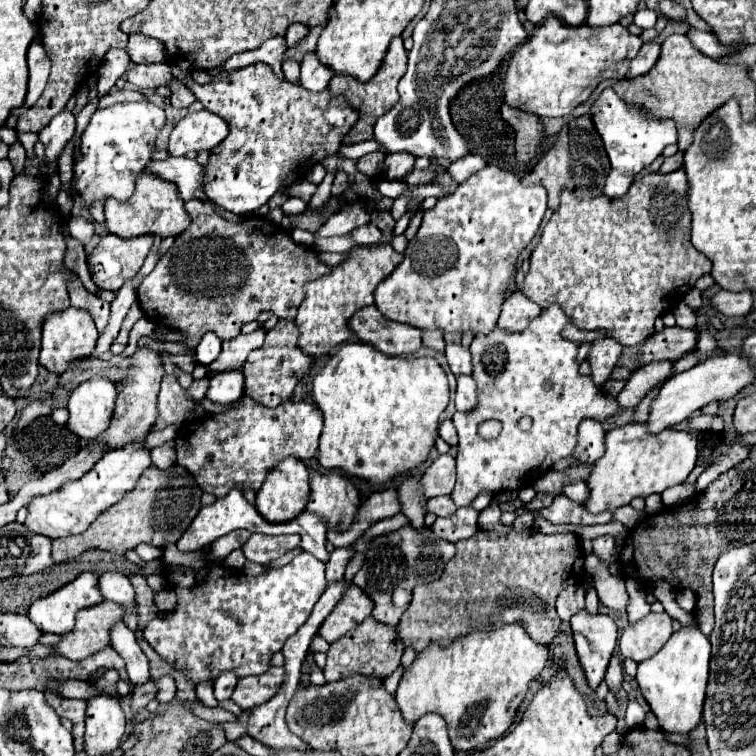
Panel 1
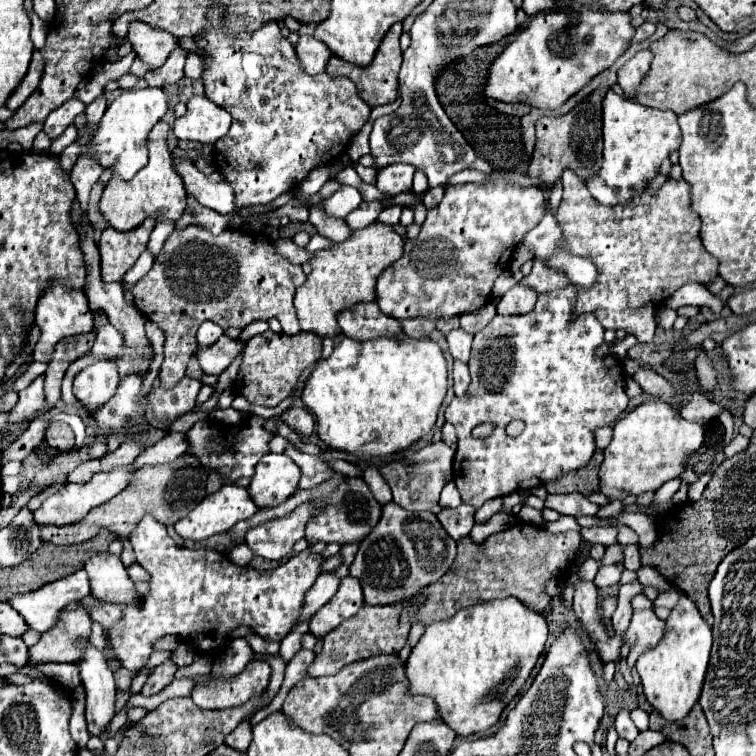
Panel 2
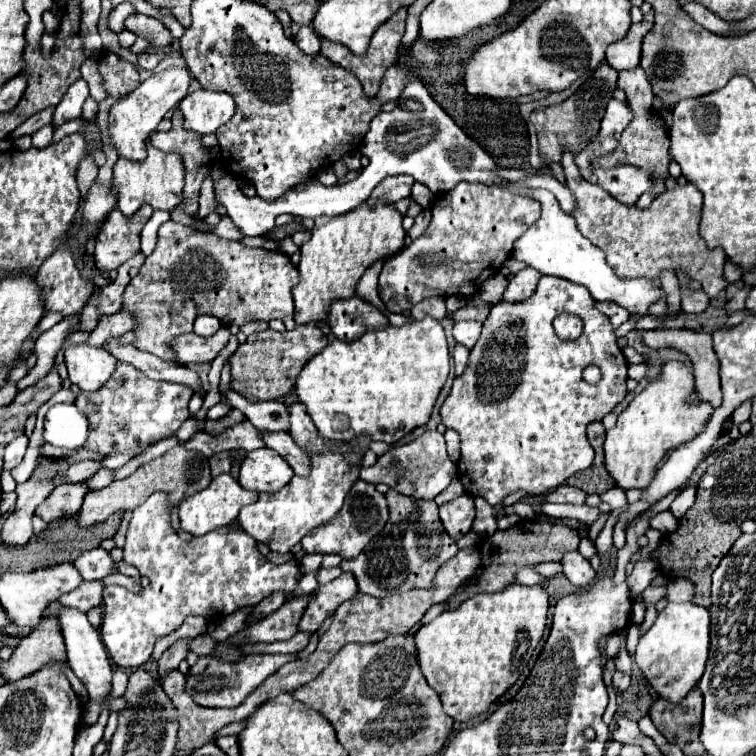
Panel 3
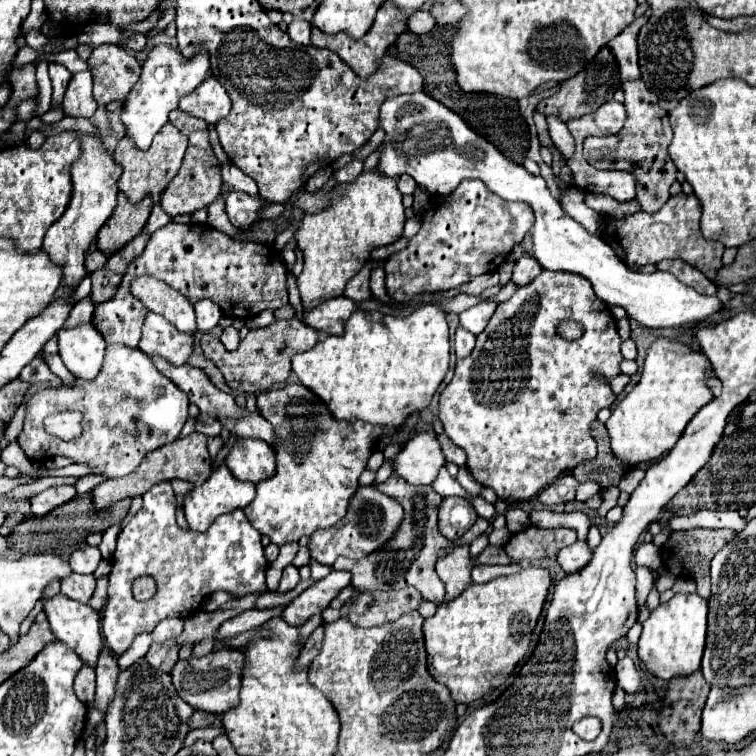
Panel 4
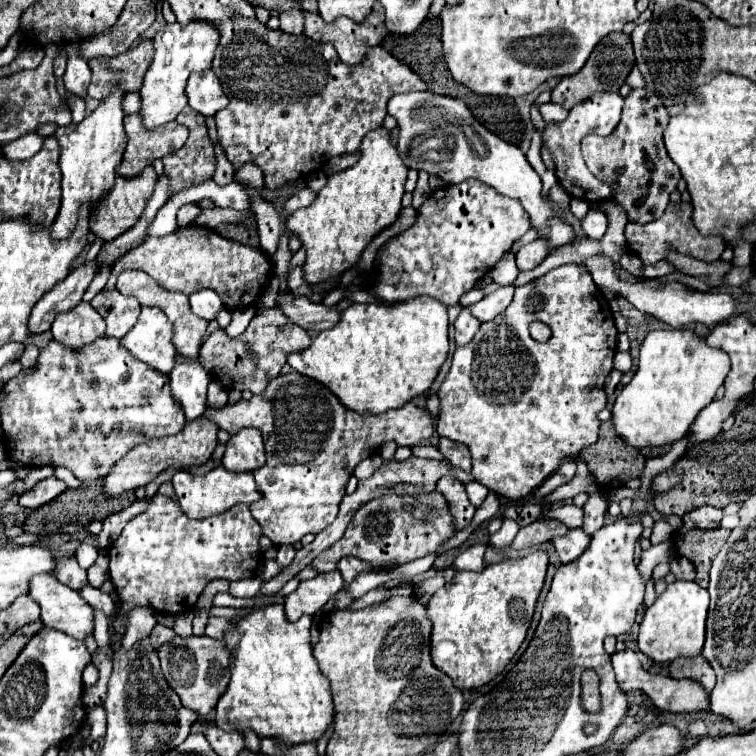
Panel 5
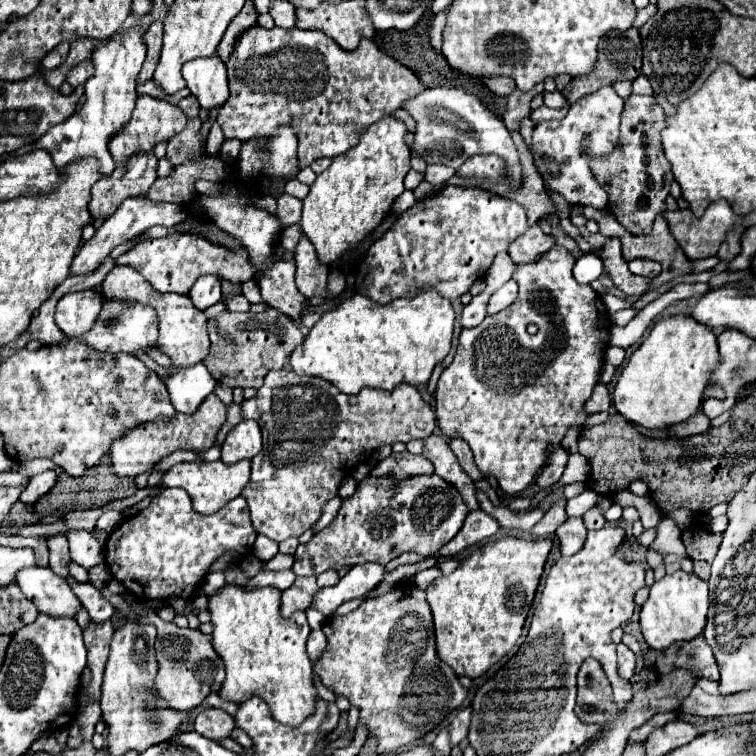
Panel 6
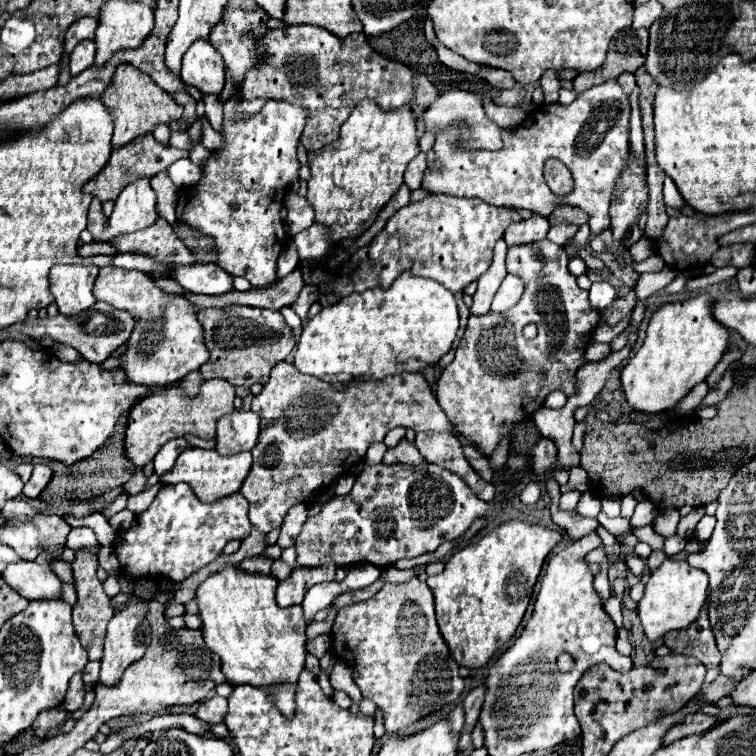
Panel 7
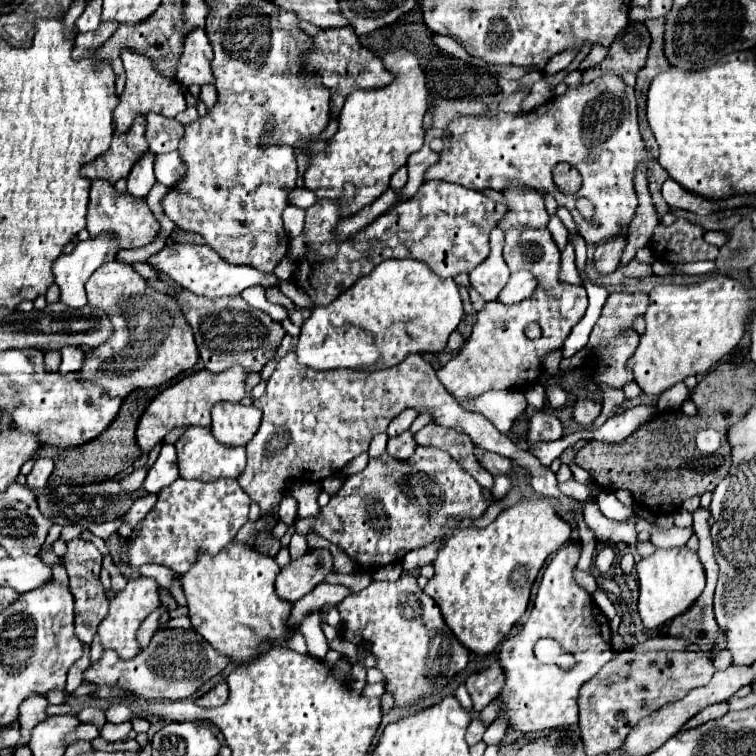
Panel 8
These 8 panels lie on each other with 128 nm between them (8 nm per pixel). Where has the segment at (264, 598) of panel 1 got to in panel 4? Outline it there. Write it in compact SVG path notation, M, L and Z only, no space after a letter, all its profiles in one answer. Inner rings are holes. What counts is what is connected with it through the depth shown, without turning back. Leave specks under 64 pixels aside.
M162 482L152 486L144 496L144 506L138 510L138 514L122 528L116 544L116 552L112 556L112 572L110 572L110 586L108 586L108 604L102 612L102 634L106 638L106 646L114 654L122 654L130 648L132 640L140 632L152 632L154 626L162 618L188 618L192 612L198 612L202 600L216 592L236 592L236 598L248 594L248 592L264 592L266 590L266 568L268 562L264 558L262 548L262 534L248 524L248 518L244 516L244 510L234 510L228 514L222 514L214 520L214 524L206 532L196 530L182 530L176 524L176 496L170 486L170 482ZM138 576L152 576L156 580L156 594L152 600L138 602L132 596L132 582Z

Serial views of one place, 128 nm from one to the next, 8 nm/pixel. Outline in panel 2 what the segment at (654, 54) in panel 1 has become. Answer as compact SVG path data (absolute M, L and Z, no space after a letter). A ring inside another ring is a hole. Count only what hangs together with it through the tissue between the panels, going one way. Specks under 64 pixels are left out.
M638 50L636 56L618 70L618 84L624 90L626 98L632 98L632 100L636 98L638 86L650 68L650 60L652 60L650 50Z

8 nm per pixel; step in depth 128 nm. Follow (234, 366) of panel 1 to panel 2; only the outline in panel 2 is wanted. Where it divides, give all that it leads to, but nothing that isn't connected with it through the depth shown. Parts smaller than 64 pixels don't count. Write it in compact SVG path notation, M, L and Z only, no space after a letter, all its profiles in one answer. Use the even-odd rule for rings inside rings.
M220 336L212 346L204 348L204 346L196 346L194 356L198 358L202 370L206 374L220 374L222 370L226 370L230 366L230 362L236 358L238 352L242 352L244 342L236 342L228 336Z

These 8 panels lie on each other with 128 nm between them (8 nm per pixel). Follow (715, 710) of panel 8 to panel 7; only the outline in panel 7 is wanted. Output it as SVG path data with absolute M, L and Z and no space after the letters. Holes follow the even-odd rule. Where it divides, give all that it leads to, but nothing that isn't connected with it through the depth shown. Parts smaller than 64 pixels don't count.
M696 712L696 714L692 714L692 716L688 716L682 724L676 724L674 728L670 728L670 730L666 732L664 744L670 744L670 742L680 740L680 738L690 736L690 734L706 732L706 730L708 730L708 728L712 728L714 724L718 724L718 716L704 714L704 712Z

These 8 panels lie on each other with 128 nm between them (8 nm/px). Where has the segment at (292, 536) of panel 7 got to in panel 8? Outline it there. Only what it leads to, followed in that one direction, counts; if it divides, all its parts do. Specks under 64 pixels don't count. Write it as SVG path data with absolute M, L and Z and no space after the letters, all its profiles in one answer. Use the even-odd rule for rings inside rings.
M286 494L284 500L280 502L280 510L278 510L280 520L292 526L296 522L296 516L298 516L296 512L298 512L298 500L292 494Z

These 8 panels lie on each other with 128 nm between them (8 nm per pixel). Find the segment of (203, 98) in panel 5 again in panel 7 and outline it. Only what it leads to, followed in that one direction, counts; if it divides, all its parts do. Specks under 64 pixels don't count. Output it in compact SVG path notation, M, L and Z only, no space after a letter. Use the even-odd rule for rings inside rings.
M196 40L182 60L180 76L188 86L196 86L204 94L220 94L224 88L224 68L220 54L206 40Z

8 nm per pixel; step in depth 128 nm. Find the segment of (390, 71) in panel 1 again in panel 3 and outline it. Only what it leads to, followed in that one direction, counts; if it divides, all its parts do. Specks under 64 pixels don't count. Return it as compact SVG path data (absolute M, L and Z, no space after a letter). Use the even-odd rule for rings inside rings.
M406 6L398 8L384 24L380 24L380 28L374 32L374 36L372 36L372 40L370 40L368 50L366 50L362 56L356 56L354 52L350 52L350 48L340 46L340 44L336 44L336 42L330 42L330 40L326 40L326 38L322 38L322 36L320 36L320 44L322 44L322 46L320 46L320 54L326 56L328 60L332 60L334 64L340 64L342 68L348 68L350 72L354 72L356 78L362 82L366 96L374 96L374 94L378 92L378 86L380 86L380 80L382 80L386 68L396 62L398 46L400 46L400 40L402 40L402 36L404 36L404 24L406 24Z

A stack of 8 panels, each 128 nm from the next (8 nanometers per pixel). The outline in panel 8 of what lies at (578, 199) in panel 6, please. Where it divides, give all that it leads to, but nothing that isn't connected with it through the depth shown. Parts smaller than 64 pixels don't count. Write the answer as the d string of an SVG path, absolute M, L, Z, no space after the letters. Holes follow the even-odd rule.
M608 74L588 84L578 84L574 88L568 88L562 96L552 98L544 108L540 108L540 112L528 112L528 114L500 112L494 116L460 116L448 124L446 132L448 136L444 138L446 144L444 144L444 150L440 152L440 162L426 172L426 180L454 182L472 190L494 188L498 192L504 186L508 186L508 182L518 180L528 188L536 188L538 192L550 192L560 206L566 206L572 212L576 228L584 236L586 244L600 244L602 240L612 240L620 232L626 232L636 214L638 194L634 188L634 176L640 164L648 168L650 154L642 134L638 132L634 88L626 86L620 76ZM558 162L568 162L576 166L578 172L582 174L582 188L576 194L562 194L558 186L554 186L552 170ZM582 196L594 204L596 224L588 224L578 214L574 204ZM600 226L604 226L604 232L598 232Z

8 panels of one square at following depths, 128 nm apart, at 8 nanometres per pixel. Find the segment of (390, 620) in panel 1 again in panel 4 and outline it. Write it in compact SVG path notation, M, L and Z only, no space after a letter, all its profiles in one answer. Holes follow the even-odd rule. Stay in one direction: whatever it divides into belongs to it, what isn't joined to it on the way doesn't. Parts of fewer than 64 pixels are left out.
M390 476L382 484L374 484L376 490L382 494L398 500L404 508L404 524L400 526L400 532L384 544L380 552L374 552L372 556L366 556L362 560L362 570L348 570L352 574L352 586L358 592L374 592L374 590L384 590L384 588L404 588L404 586L414 586L416 590L422 592L426 600L432 600L434 604L440 604L446 596L444 582L436 576L434 564L436 564L436 554L440 548L446 548L450 540L446 540L438 532L438 506L442 496L434 492L432 486L412 486L400 476Z

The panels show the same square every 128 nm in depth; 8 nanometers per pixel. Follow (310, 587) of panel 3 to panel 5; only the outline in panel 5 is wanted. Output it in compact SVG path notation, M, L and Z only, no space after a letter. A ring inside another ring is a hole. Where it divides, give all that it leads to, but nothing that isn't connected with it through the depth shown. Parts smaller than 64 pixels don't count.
M210 618L206 624L206 636L214 636L214 638L222 640L224 628L228 628L228 624L232 624L232 622L226 618Z

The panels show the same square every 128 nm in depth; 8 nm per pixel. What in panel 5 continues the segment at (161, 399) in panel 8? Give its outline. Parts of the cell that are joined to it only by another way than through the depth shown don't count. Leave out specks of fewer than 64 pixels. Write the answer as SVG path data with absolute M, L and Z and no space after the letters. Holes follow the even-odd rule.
M204 416L192 420L192 422L186 422L186 426L174 434L174 436L164 436L164 438L150 438L148 442L144 444L138 444L134 446L124 458L120 458L110 474L106 476L106 484L104 484L104 490L110 494L110 496L120 496L122 492L126 490L136 490L138 486L146 486L148 482L152 482L156 478L158 472L166 470L168 466L192 466L192 464L204 464L210 460L214 448L216 448L216 434L218 434L220 426Z

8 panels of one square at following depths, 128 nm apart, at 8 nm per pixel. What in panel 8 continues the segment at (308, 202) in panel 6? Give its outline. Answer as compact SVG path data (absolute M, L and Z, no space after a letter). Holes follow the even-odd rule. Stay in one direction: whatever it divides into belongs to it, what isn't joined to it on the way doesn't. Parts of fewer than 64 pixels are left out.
M398 48L394 52L384 54L382 62L386 70L392 72L394 80L384 88L354 90L346 98L346 104L340 112L338 132L328 142L326 150L308 152L312 156L312 162L304 174L304 186L314 190L318 198L332 198L332 200L344 198L344 216L350 216L360 208L364 208L366 204L372 204L390 186L390 176L400 166L406 164L412 152L418 152L424 144L424 114L428 110L428 90L426 90L424 70L420 68L416 54L406 48Z

